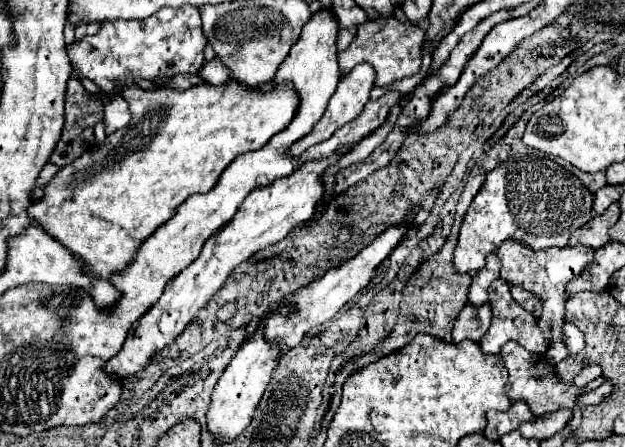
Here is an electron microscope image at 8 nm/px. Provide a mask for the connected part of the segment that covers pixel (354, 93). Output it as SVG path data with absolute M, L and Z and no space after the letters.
M357 64L357 66L353 66L353 68L339 80L337 92L331 96L329 106L327 106L323 118L313 126L313 130L311 130L307 136L303 136L299 142L295 142L295 144L291 146L291 156L297 160L303 150L307 150L307 148L313 146L313 144L325 142L327 138L331 138L331 134L333 134L337 128L345 126L345 124L351 122L353 118L357 118L357 116L361 114L363 106L365 106L367 100L369 100L369 92L371 92L371 88L373 88L373 82L375 82L375 68L371 68L371 64Z

